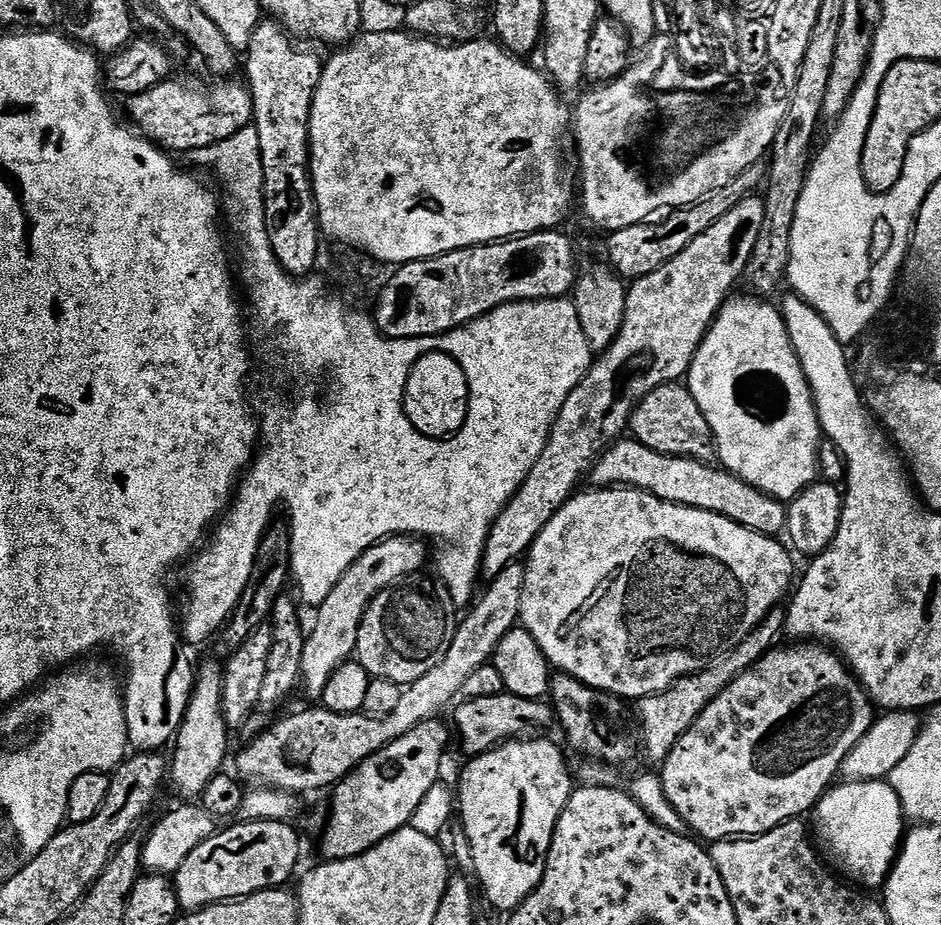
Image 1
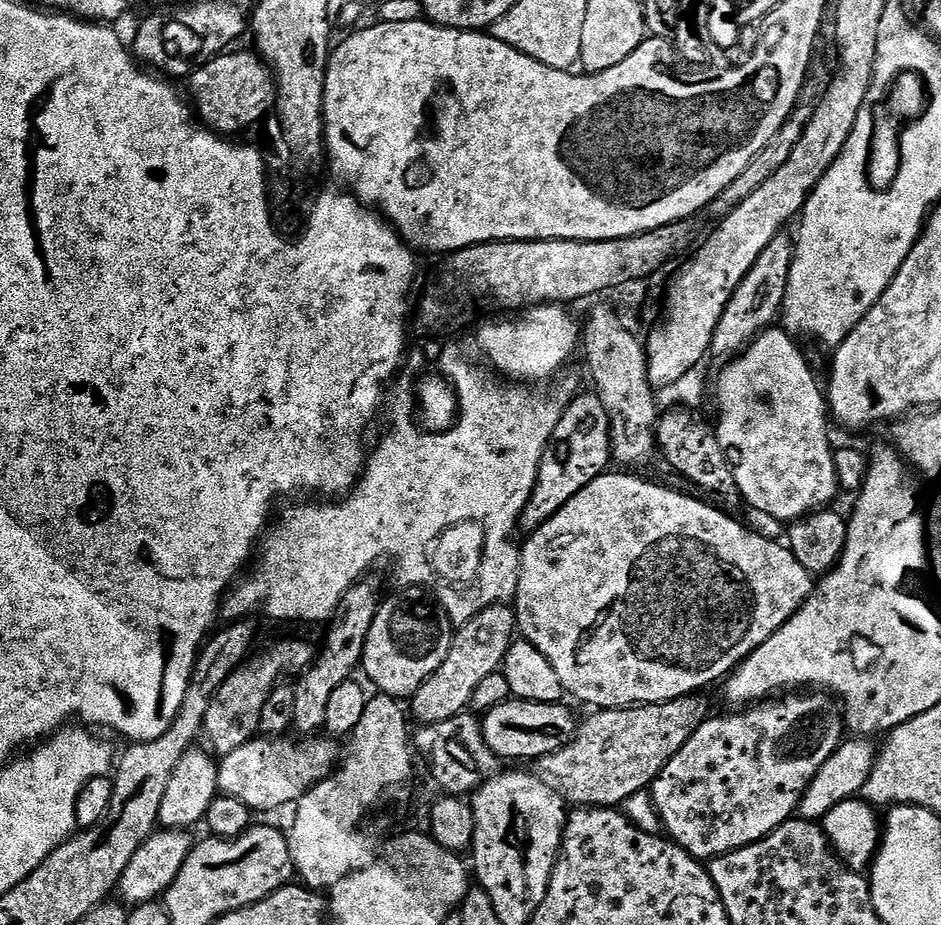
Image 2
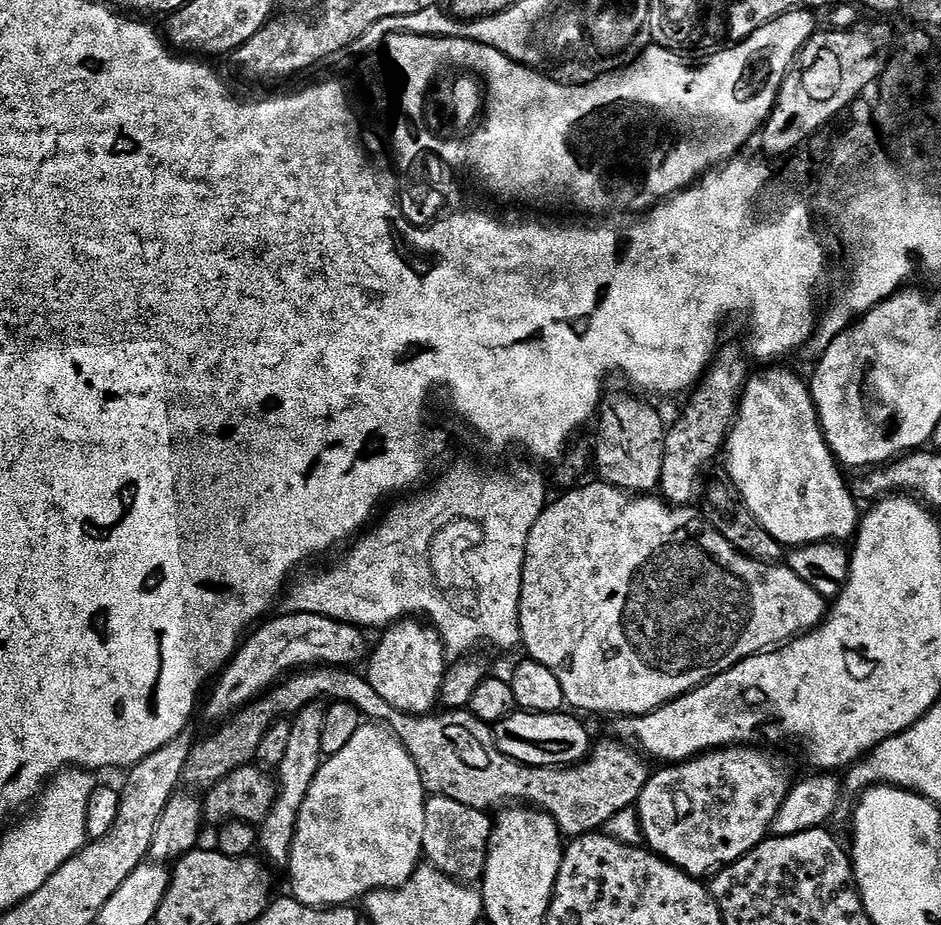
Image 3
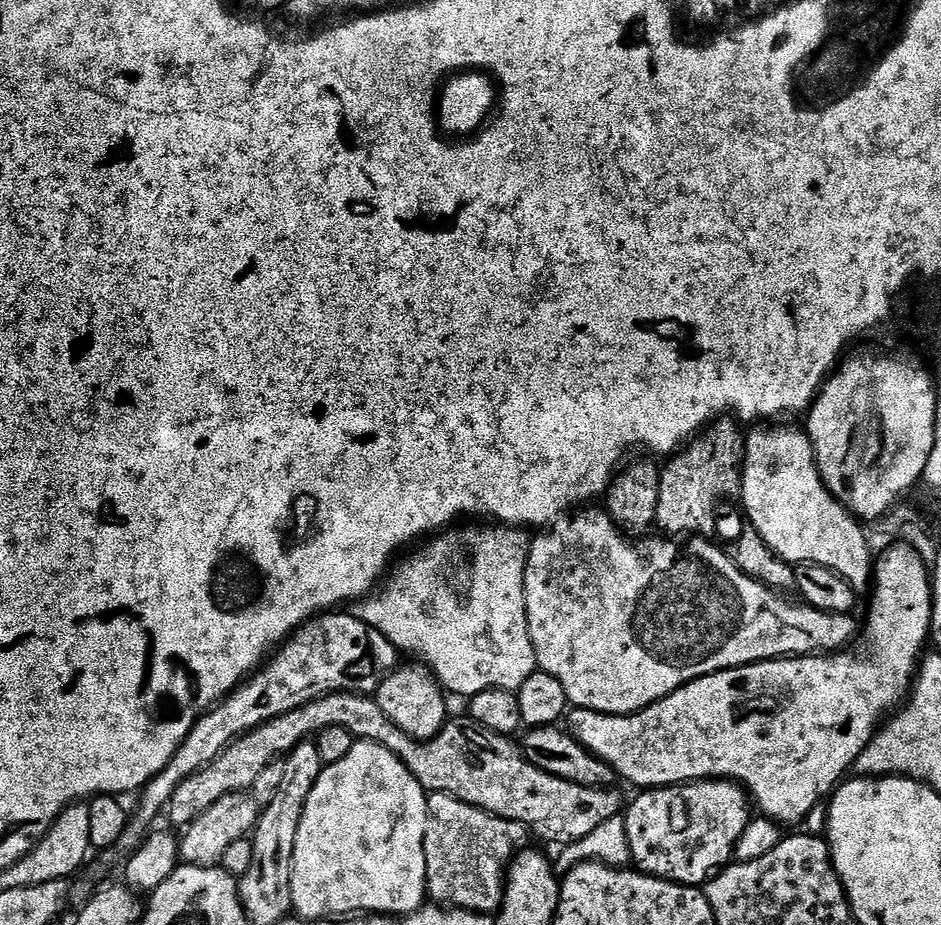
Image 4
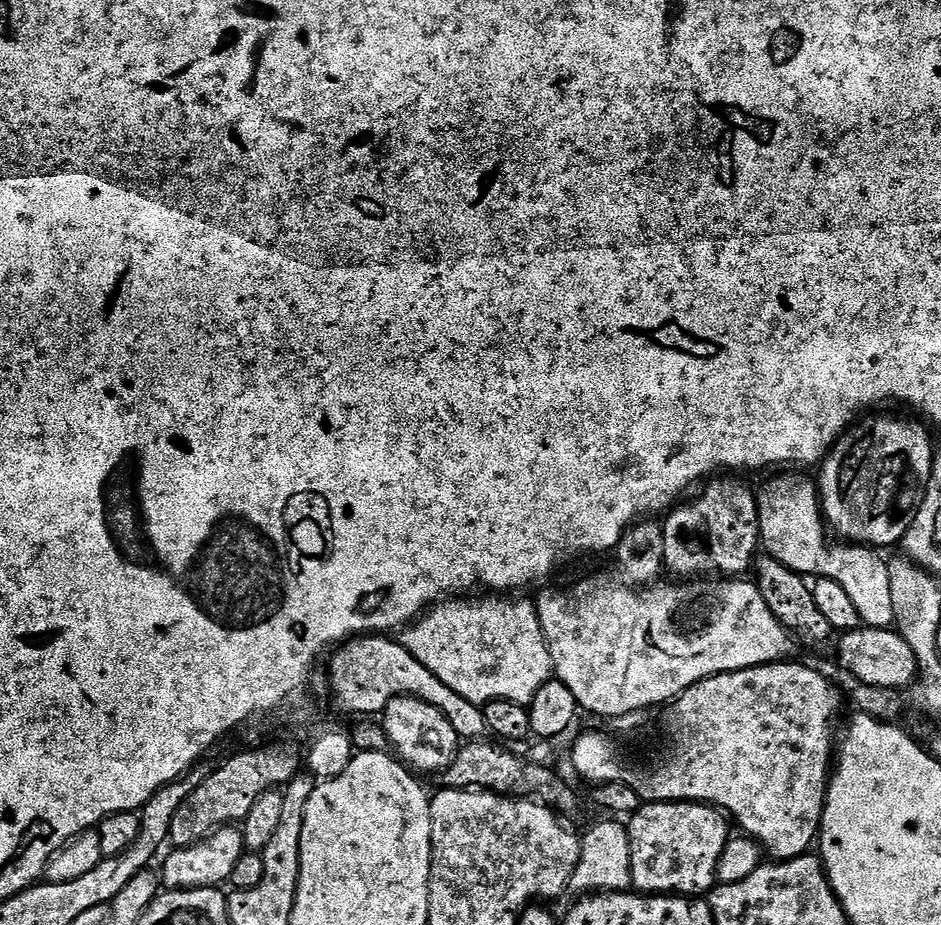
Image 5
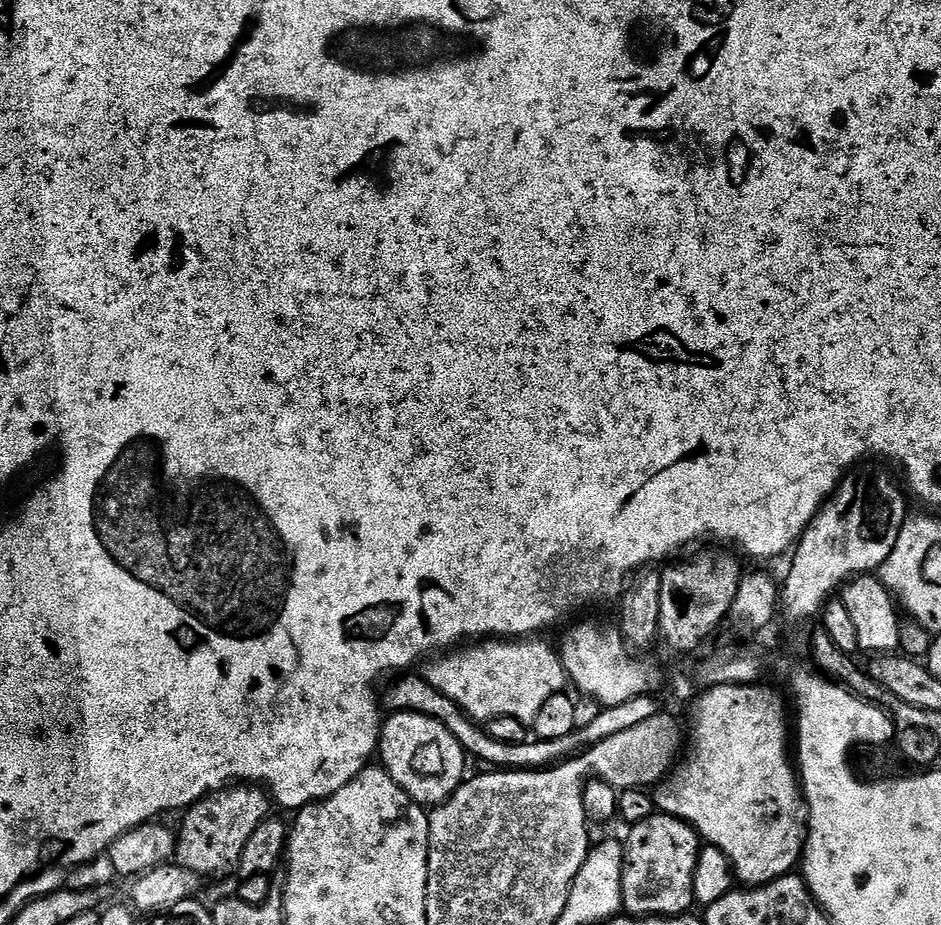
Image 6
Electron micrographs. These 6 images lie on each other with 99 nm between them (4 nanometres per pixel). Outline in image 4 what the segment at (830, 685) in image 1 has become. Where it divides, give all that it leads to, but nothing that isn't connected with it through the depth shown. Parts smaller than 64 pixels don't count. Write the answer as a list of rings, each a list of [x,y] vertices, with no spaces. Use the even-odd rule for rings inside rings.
[[[695,780],[693,784],[678,784],[674,788],[652,788],[639,793],[640,796],[632,805],[627,805],[623,813],[626,826],[626,835],[629,838],[629,848],[632,851],[631,863],[646,876],[655,876],[657,880],[669,880],[675,884],[687,884],[689,886],[703,886],[709,880],[713,880],[719,872],[724,871],[733,863],[736,855],[736,843],[742,838],[750,819],[750,797],[741,785],[730,780]]]

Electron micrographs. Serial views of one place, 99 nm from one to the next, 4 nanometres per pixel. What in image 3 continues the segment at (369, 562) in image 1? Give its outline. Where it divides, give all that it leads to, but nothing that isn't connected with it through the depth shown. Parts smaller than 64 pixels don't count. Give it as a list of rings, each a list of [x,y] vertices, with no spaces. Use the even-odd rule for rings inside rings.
[[[319,703],[307,704],[301,712],[291,717],[290,742],[286,754],[282,757],[278,769],[278,783],[274,788],[272,809],[266,818],[258,824],[258,848],[263,859],[269,865],[277,864],[280,870],[287,869],[288,860],[292,856],[292,843],[296,833],[298,814],[302,810],[302,802],[306,802],[306,794],[310,794],[310,782],[318,774],[322,761],[325,759],[322,750],[322,722],[325,709]]]

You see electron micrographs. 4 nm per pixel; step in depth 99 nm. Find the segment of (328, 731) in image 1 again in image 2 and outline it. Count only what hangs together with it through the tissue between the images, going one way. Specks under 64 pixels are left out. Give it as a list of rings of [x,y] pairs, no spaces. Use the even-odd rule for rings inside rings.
[[[507,603],[495,604],[455,629],[442,666],[438,666],[433,676],[426,678],[426,682],[422,682],[420,689],[410,697],[412,712],[421,720],[421,725],[446,722],[461,715],[471,705],[475,687],[489,674],[503,669],[506,654],[518,632],[516,617]],[[257,738],[246,742],[246,746],[240,746],[234,750],[234,754],[224,756],[218,764],[218,786],[223,795],[230,798],[238,798],[246,807],[251,808],[253,813],[272,812],[275,808],[284,808],[295,805],[307,794],[318,782],[336,771],[341,759],[342,748],[332,738]]]

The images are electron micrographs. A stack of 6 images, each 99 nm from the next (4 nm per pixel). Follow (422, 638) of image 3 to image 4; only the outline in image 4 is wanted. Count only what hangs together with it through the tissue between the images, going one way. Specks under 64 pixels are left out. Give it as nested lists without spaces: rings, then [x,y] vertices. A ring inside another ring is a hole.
[[[420,662],[408,663],[412,664],[401,663],[396,671],[384,677],[374,699],[382,714],[386,714],[386,718],[390,718],[390,722],[394,722],[398,730],[402,730],[413,740],[433,740],[444,729],[450,716],[448,704],[444,701],[446,696],[439,680],[428,667]]]

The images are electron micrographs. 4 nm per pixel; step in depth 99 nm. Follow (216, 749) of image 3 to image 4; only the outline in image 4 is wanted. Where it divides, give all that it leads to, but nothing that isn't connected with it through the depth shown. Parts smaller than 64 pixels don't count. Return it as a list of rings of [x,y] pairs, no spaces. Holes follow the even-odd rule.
[[[335,692],[329,696],[323,696],[317,700],[312,700],[306,706],[298,710],[290,710],[290,714],[282,714],[262,726],[258,726],[252,732],[247,732],[240,739],[235,740],[229,748],[224,749],[214,762],[210,762],[198,774],[187,776],[174,790],[172,801],[169,802],[166,809],[166,816],[169,816],[174,823],[180,827],[180,830],[187,829],[189,824],[194,823],[199,816],[218,798],[226,798],[226,794],[234,794],[250,790],[257,780],[258,774],[266,770],[266,766],[277,763],[281,758],[294,751],[303,740],[312,740],[317,734],[327,733],[330,728],[343,728],[356,740],[373,740],[375,744],[386,746],[405,766],[418,778],[418,782],[424,788],[425,792],[441,792],[447,796],[458,798],[467,804],[473,804],[476,808],[486,810],[495,816],[501,816],[503,820],[511,822],[513,825],[529,824],[532,828],[540,831],[540,836],[544,840],[549,840],[557,846],[565,846],[573,841],[586,838],[588,834],[593,834],[594,830],[602,826],[610,818],[621,815],[622,804],[620,808],[620,796],[616,792],[600,792],[599,787],[587,788],[581,784],[575,784],[569,780],[563,780],[561,776],[550,774],[538,766],[534,766],[528,757],[524,755],[519,747],[512,745],[513,741],[507,736],[499,736],[490,730],[480,727],[479,724],[469,722],[467,719],[455,720],[449,719],[445,723],[444,729],[435,736],[433,740],[413,740],[382,710],[375,702],[371,695],[357,696],[354,692]]]

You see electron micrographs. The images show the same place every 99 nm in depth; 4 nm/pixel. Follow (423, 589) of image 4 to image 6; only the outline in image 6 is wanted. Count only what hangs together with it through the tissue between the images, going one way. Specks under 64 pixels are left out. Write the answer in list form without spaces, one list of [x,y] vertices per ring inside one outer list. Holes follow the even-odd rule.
[[[484,638],[469,643],[433,659],[426,679],[474,721],[487,722],[503,716],[535,721],[546,702],[561,695],[570,684],[559,651],[540,640],[543,639]]]

